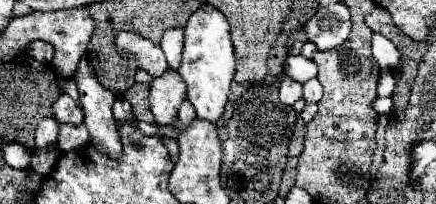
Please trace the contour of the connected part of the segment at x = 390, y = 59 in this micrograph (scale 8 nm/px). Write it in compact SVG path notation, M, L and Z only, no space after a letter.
M380 34L372 36L372 54L380 68L394 68L400 62L400 50Z

